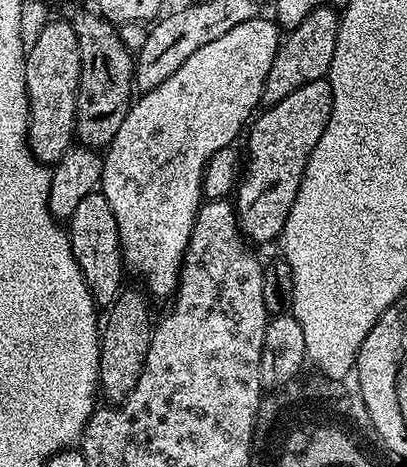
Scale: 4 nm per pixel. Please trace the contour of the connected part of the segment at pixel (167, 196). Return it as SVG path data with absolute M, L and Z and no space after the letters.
M254 17L244 20L239 25L235 25L235 29L223 33L223 37L219 37L219 41L211 41L207 45L203 45L203 49L195 49L195 53L191 53L191 57L187 57L187 61L183 61L183 65L179 65L179 69L175 69L175 73L171 73L171 77L167 77L167 81L163 81L163 85L155 85L155 89L138 94L135 102L130 106L127 117L123 117L123 125L119 125L119 133L115 133L115 137L104 152L105 164L99 190L102 195L107 197L107 205L111 205L111 213L115 213L115 221L119 225L121 258L124 259L126 268L132 274L134 271L145 282L144 290L154 300L156 300L155 298L168 300L176 292L177 282L181 280L181 262L185 260L185 250L191 241L191 229L195 225L195 217L203 202L201 182L207 161L219 149L236 144L238 142L237 134L241 130L241 134L246 130L247 124L254 118L258 108L262 106L263 81L267 81L267 72L271 70L271 61L275 61L275 53L283 35L278 24L272 18L269 18L270 20L261 18Z

